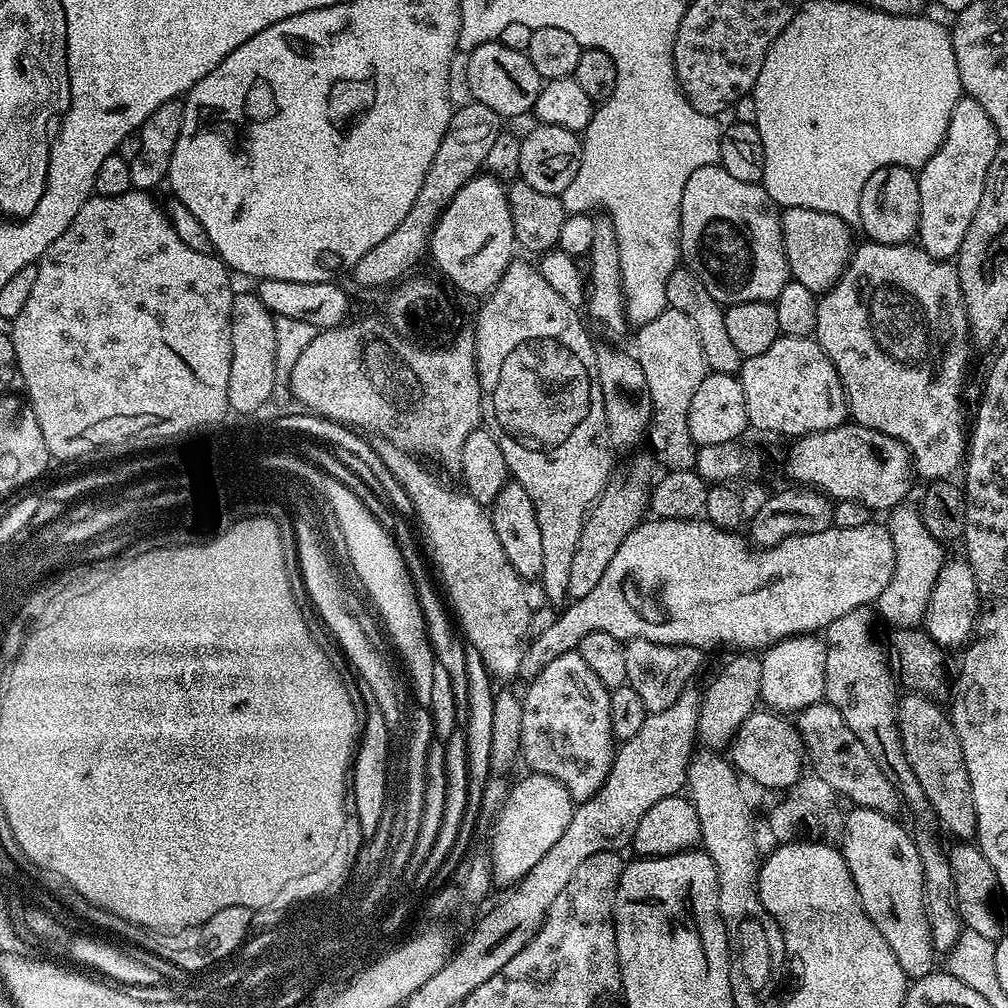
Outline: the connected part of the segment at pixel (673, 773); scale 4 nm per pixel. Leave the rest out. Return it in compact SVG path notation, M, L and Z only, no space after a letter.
M684 692L678 702L666 710L648 713L638 734L617 747L610 774L606 782L602 782L598 794L573 807L570 822L566 830L562 830L562 838L546 850L545 856L517 882L505 900L498 901L475 921L473 932L467 937L470 956L466 956L466 964L470 970L470 982L486 982L503 973L506 962L536 937L550 906L554 906L554 898L566 890L570 878L574 878L578 866L582 866L586 858L594 858L594 854L603 852L619 853L624 847L627 849L642 816L655 803L685 791L688 763L694 755L692 743L695 745L698 740L701 708L701 697L695 696L694 692Z

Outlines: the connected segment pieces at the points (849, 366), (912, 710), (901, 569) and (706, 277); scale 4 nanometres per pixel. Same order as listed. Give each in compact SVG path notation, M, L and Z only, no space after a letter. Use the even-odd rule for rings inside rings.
M864 242L852 253L847 268L840 275L840 280L818 300L818 322L814 339L823 352L828 355L834 370L838 370L838 378L844 387L848 399L848 410L851 419L870 430L878 430L882 434L890 434L907 445L912 454L914 468L917 473L925 476L925 481L943 480L953 475L956 467L961 467L966 456L966 424L964 428L964 412L960 409L960 391L964 388L964 371L968 368L968 315L964 309L964 299L960 289L960 279L956 273L956 265L952 262L935 260L919 246L907 244L877 244Z
M908 694L899 701L896 709L896 721L902 734L902 748L906 750L906 760L910 762L910 770L914 770L918 782L922 785L922 790L930 802L937 820L940 821L941 829L949 837L960 842L968 842L976 835L978 826L978 814L974 806L974 790L970 786L970 774L966 770L966 758L962 754L962 742L958 742L958 734L952 725L952 717L947 711L944 712L939 707L937 701L930 700L926 696Z
M903 504L893 509L886 520L886 527L894 544L895 570L890 583L879 596L876 603L877 613L890 624L891 627L913 628L919 627L928 613L930 594L933 593L934 582L946 563L943 543L930 534L925 523L922 522L919 511Z
M719 163L702 166L690 174L686 190L682 190L680 207L680 255L683 263L698 274L702 286L710 290L722 306L738 302L775 301L777 294L790 279L788 259L784 253L784 239L780 229L781 209L772 201L763 183L751 184L726 174Z

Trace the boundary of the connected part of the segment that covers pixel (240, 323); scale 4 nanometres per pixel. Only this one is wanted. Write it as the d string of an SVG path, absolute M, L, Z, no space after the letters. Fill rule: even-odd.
M237 291L232 298L232 321L230 322L230 386L228 407L237 403L239 413L251 417L251 412L260 412L272 395L277 395L275 386L275 322L274 315L260 301L255 291Z

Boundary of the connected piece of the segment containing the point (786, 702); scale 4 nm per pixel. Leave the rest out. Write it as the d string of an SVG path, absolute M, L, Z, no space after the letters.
M819 635L792 636L763 649L761 662L760 700L777 714L798 714L824 700L826 674L825 641Z

